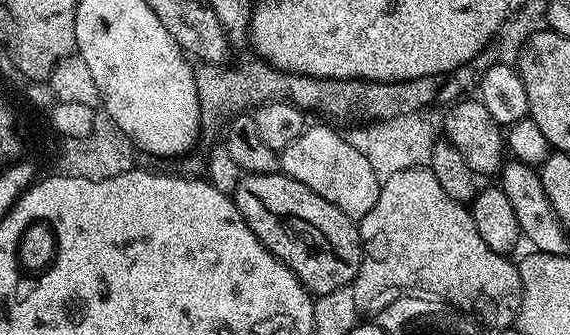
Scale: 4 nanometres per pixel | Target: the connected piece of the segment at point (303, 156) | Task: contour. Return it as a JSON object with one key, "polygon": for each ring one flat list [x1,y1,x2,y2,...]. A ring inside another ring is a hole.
{"polygon":[[310,124,291,147,280,150,279,156,280,172,303,183,303,187,311,187,315,195,323,195,323,199,339,207,343,215,360,219,375,207,375,199,379,199,382,178,377,177,367,159,351,147,345,135,339,135,325,125]]}

